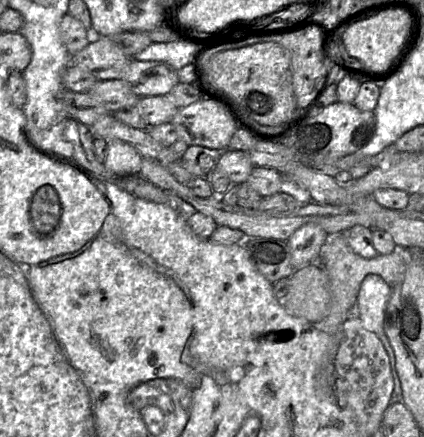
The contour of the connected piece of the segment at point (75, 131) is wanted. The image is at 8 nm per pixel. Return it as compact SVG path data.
M70 118L65 127L65 137L72 144L74 153L72 157L75 158L76 163L81 165L83 168L91 172L94 176L99 178L100 180L111 182L116 185L115 182L112 181L115 176L124 176L124 175L116 175L115 173L110 172L106 169L106 167L97 161L93 152L93 140L94 136L90 131L90 128L83 123L79 122L76 119Z

